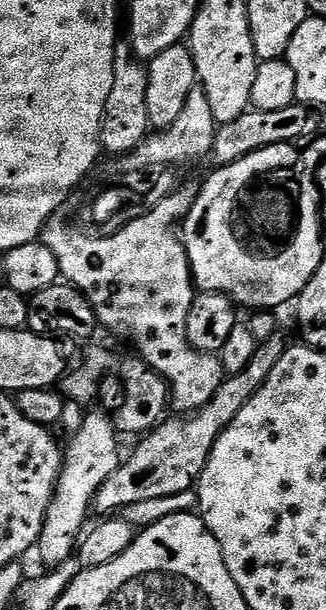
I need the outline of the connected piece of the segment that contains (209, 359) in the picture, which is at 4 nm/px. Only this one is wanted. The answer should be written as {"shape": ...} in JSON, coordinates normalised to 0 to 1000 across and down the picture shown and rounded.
{"shape":[[[592,307],[558,308],[549,315],[546,310],[525,313],[518,321],[469,336],[457,348],[393,364],[393,370],[337,387],[279,384],[273,379],[248,380],[245,375],[224,374],[190,351],[169,351],[129,375],[123,389],[126,398],[141,400],[147,410],[160,410],[160,416],[172,416],[181,448],[285,502],[288,513],[301,516],[304,533],[322,543],[328,538],[362,551],[390,551],[423,569],[420,582],[509,621],[531,667],[546,667],[558,674],[549,677],[558,679],[592,679],[610,669],[623,669],[687,628],[678,589],[666,582],[595,570],[571,546],[577,515],[589,508],[589,495],[601,484],[601,467],[595,451],[583,448],[583,425],[571,415],[571,403],[540,375],[583,349],[598,320]]]}

